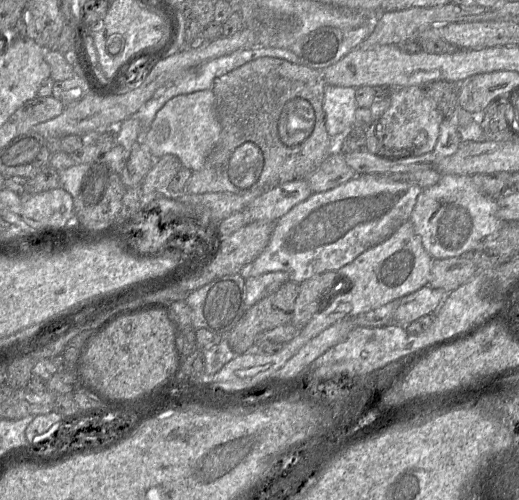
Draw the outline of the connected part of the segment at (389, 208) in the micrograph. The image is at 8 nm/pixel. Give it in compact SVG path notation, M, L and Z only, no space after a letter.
M360 174L335 188L324 192L313 193L310 197L295 205L289 212L273 223L273 230L268 245L250 264L243 267L239 274L246 280L249 276L259 276L269 272L285 271L290 275L289 281L301 284L315 275L319 275L327 271L339 270L341 267L351 263L365 250L386 240L404 222L410 220L417 197L421 191L422 188L416 184L399 181L390 176L380 174Z

